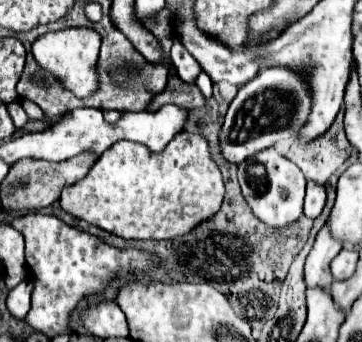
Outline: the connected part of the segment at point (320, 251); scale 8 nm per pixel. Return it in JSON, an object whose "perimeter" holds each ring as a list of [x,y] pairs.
{"perimeter":[[[328,223],[318,231],[316,235],[316,243],[306,259],[306,267],[304,267],[304,275],[306,275],[306,285],[308,287],[328,287],[332,283],[332,273],[330,273],[330,261],[334,259],[334,255],[338,255],[338,251],[342,249],[342,243],[338,243],[332,235],[330,235],[330,227]]]}

